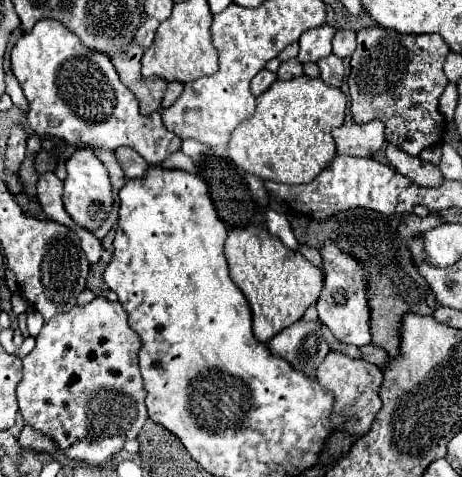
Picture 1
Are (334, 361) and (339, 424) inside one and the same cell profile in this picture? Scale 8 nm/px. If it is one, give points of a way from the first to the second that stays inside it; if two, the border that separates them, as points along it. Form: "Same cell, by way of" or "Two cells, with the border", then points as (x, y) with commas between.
Same cell, by way of (338, 393)

